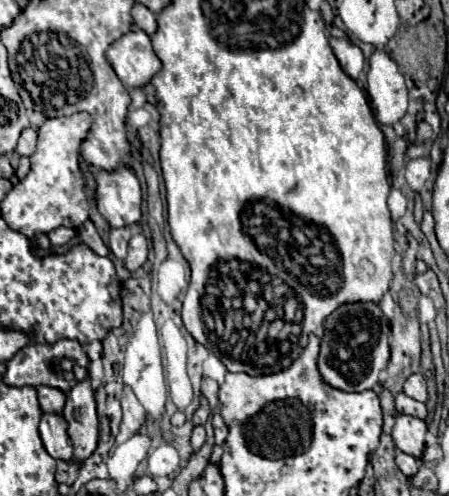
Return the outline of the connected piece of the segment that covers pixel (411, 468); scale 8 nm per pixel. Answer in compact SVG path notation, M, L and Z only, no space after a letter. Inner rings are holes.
M396 450L396 464L408 478L412 478L418 470L418 460L406 452L400 452L400 450Z

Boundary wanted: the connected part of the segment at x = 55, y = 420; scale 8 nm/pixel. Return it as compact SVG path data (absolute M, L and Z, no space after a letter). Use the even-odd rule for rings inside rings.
M42 414L40 420L40 438L46 452L56 460L72 458L72 442L68 438L68 422L62 414Z

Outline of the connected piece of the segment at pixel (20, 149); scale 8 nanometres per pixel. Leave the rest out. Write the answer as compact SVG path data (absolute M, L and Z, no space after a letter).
M28 128L28 130L24 130L24 134L20 136L20 142L18 142L18 146L16 146L16 152L20 154L20 156L32 156L34 154L34 150L36 150L36 132L32 130L32 128Z

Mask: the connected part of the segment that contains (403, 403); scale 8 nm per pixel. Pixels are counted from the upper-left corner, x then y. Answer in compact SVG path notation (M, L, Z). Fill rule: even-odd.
M404 392L396 394L394 404L396 404L396 410L398 410L400 414L410 414L410 416L416 416L416 418L422 418L422 420L426 418L426 406L424 406L422 402L406 396Z

